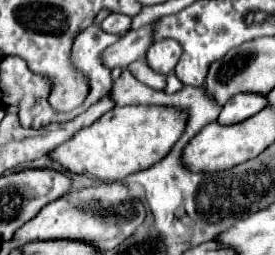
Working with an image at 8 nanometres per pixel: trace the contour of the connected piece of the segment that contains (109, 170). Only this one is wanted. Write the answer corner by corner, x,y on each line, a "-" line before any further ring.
127,105
115,107
91,127
85,127
75,133
67,143
53,149
49,155
65,171
75,175
87,175
103,183
123,181
127,175
147,169
153,163
159,163
183,135
187,123
187,113
175,107
157,107
157,105

